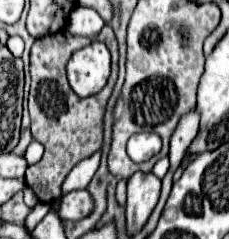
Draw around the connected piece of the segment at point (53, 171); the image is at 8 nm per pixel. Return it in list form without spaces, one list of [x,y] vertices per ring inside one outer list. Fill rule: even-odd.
[[[104,26],[100,32],[100,40],[112,52],[112,74],[108,84],[94,96],[78,98],[66,80],[66,62],[74,54],[90,44],[90,38],[72,36],[70,32],[58,32],[52,36],[38,38],[30,52],[30,70],[32,70],[32,86],[30,86],[30,120],[32,120],[32,136],[46,148],[42,160],[26,170],[26,186],[34,190],[40,202],[56,202],[62,196],[62,182],[66,180],[68,172],[84,158],[92,156],[102,146],[104,134],[104,112],[108,98],[112,96],[114,84],[118,80],[118,40],[114,36],[112,26]],[[68,162],[68,170],[66,170]]]

